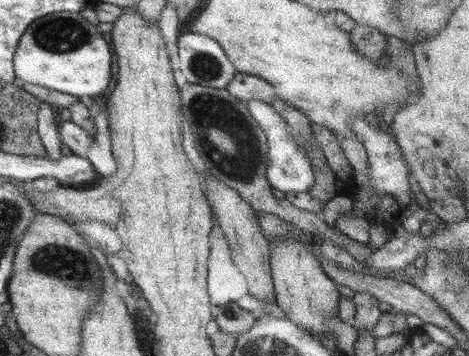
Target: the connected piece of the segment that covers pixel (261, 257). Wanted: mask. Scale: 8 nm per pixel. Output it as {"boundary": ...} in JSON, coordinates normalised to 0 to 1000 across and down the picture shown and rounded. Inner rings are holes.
{"boundary":[[[443,478],[435,480],[439,542],[446,576],[458,596],[463,626],[478,646],[480,671],[490,699],[490,725],[522,778],[529,823],[550,840],[586,846],[582,784],[578,781],[578,683],[567,674],[552,640],[550,593],[542,590],[520,556],[490,522],[461,506]]]}

